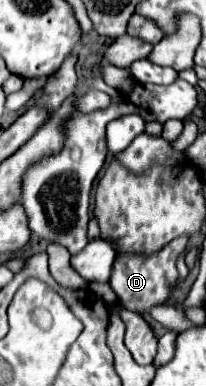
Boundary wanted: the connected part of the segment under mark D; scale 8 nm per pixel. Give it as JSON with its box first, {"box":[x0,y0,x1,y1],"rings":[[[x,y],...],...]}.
{"box":[110,237,188,315],"rings":[[[188,237],[174,239],[168,243],[162,251],[154,255],[118,255],[110,279],[110,287],[118,295],[118,301],[122,303],[124,309],[136,311],[140,315],[148,315],[148,311],[154,305],[164,305],[168,297],[172,295],[174,287],[178,285],[178,271],[176,271],[176,259],[178,255],[186,249]]]}

